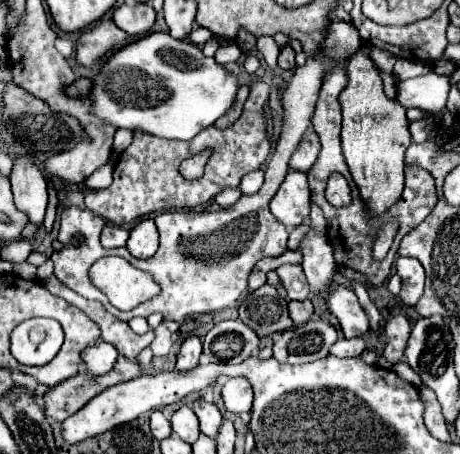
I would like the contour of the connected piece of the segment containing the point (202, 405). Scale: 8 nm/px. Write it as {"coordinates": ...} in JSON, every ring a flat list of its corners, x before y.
{"coordinates":[[200,398,200,400,194,400,192,410,194,410,194,414,196,414,198,420,200,420,200,430,202,430,206,436,216,438,218,428,220,428,220,424,222,424,222,414,220,414,220,410,216,408,216,404,214,404,214,402,206,402,206,400]]}

